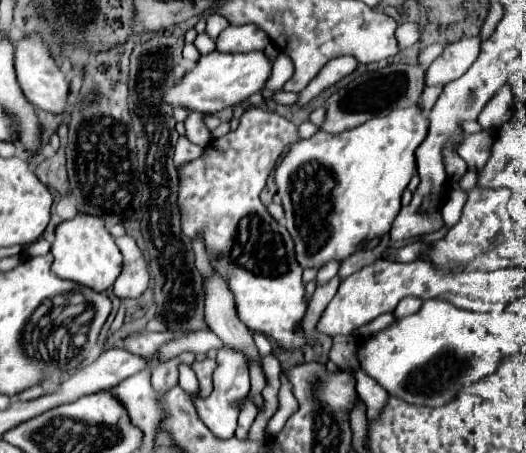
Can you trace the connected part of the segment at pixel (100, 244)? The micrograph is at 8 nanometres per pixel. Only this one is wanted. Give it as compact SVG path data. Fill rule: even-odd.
M77 214L73 220L61 222L55 228L55 242L51 246L51 254L53 274L63 280L85 284L99 292L105 292L121 272L121 252L115 244L115 238L105 228L105 220L101 220L101 216Z

